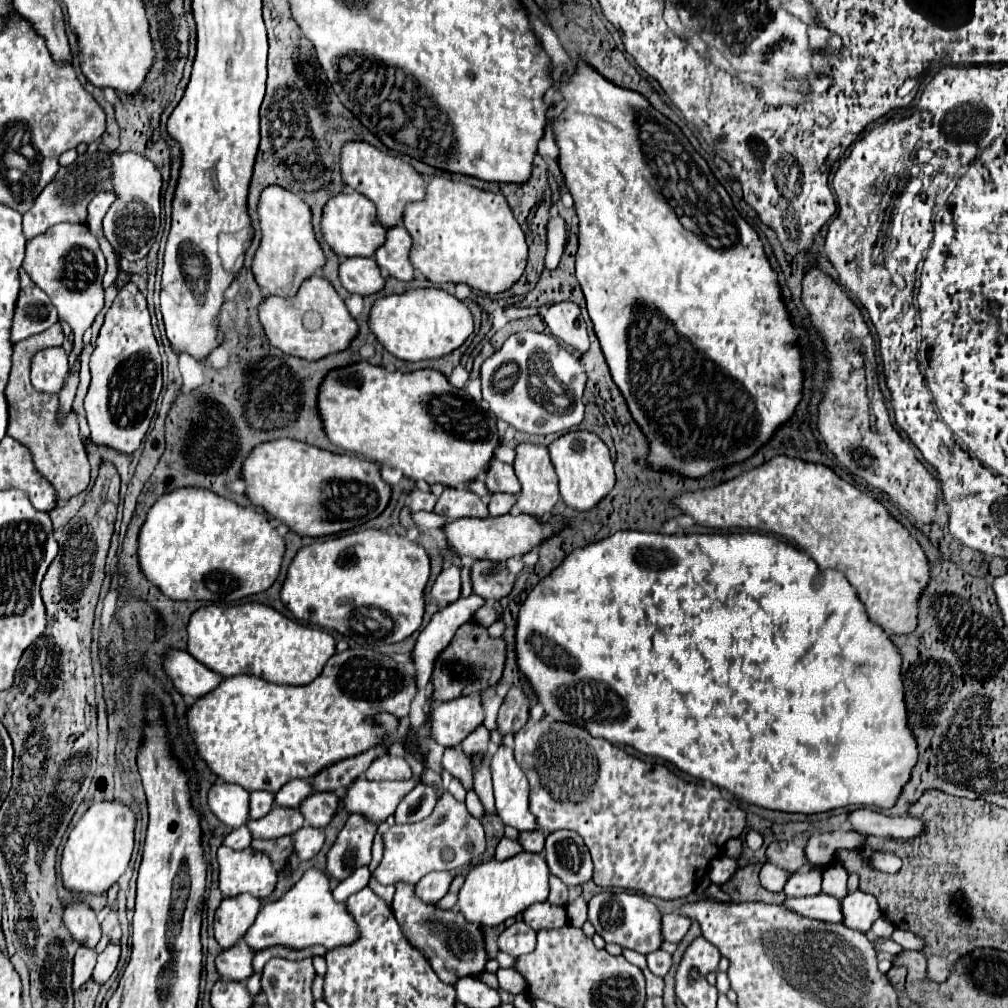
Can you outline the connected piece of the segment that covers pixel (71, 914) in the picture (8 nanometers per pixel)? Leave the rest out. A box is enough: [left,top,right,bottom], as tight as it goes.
[65,902,101,948]

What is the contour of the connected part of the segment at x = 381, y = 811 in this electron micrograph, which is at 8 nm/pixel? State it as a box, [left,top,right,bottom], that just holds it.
[345,772,421,822]

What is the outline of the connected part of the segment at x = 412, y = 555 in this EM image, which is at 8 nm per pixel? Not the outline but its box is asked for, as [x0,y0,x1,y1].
[281,530,431,646]

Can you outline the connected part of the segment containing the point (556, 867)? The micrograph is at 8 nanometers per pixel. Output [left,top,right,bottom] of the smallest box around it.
[545,830,593,886]

